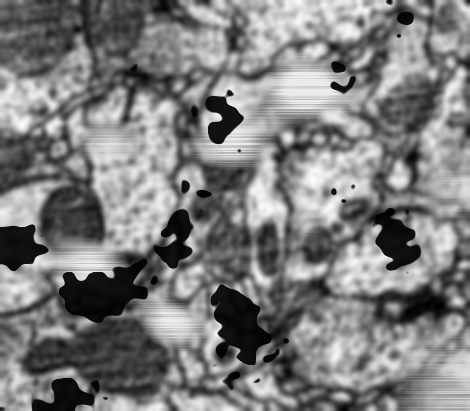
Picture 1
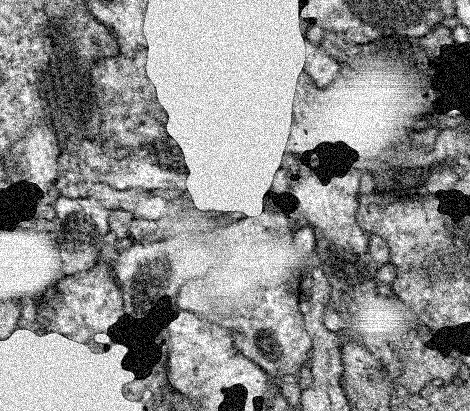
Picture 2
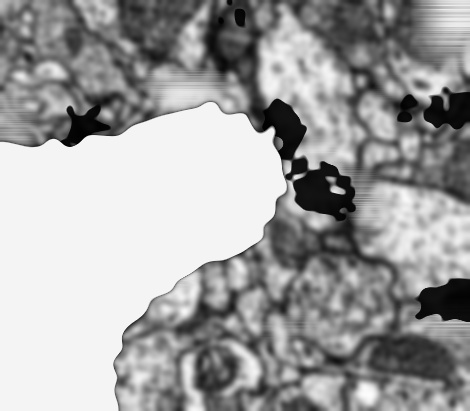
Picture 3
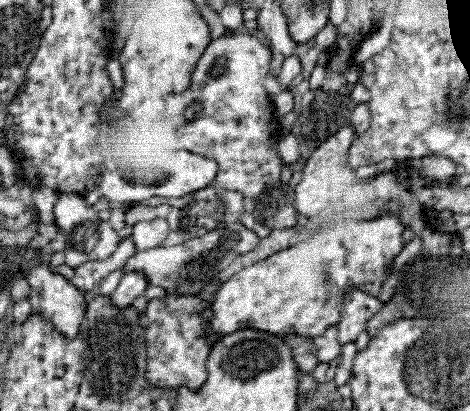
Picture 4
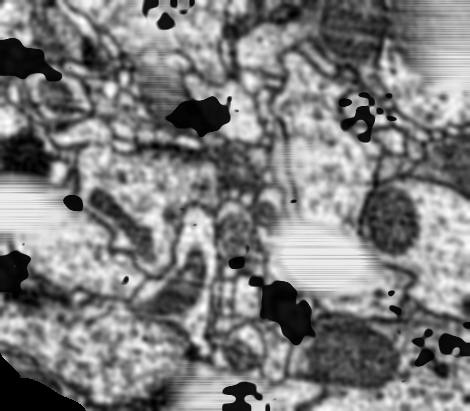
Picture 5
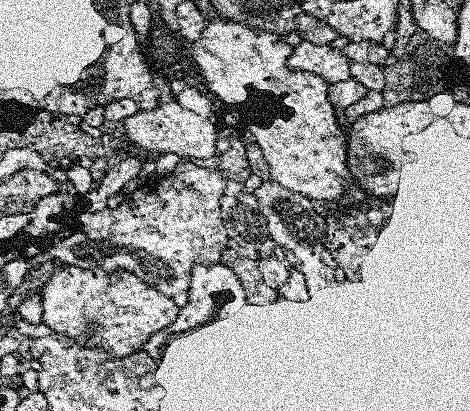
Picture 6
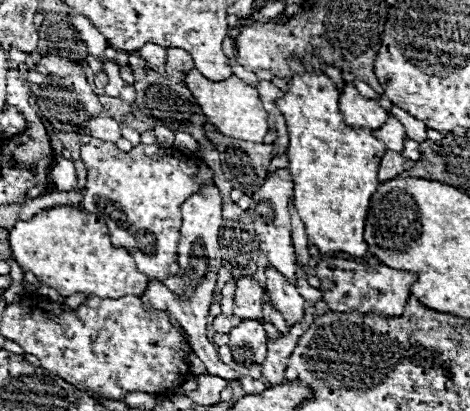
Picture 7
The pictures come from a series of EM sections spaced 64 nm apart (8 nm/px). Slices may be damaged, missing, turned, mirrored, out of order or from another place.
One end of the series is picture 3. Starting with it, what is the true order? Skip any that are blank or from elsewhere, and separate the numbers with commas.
3, 6, 2, 4, 5, 7, 1

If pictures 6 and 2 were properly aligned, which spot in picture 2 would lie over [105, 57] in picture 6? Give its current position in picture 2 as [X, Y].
[429, 236]

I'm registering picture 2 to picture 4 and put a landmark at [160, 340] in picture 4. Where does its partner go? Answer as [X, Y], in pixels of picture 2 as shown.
[121, 102]

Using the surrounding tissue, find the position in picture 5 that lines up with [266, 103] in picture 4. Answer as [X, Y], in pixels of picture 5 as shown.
[141, 155]

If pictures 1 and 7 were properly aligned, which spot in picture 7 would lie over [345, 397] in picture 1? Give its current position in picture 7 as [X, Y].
[124, 397]

